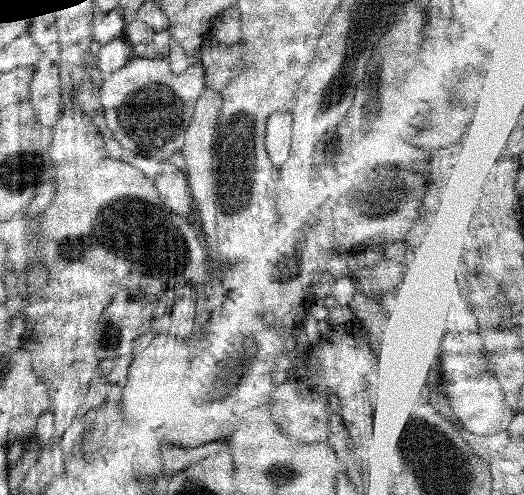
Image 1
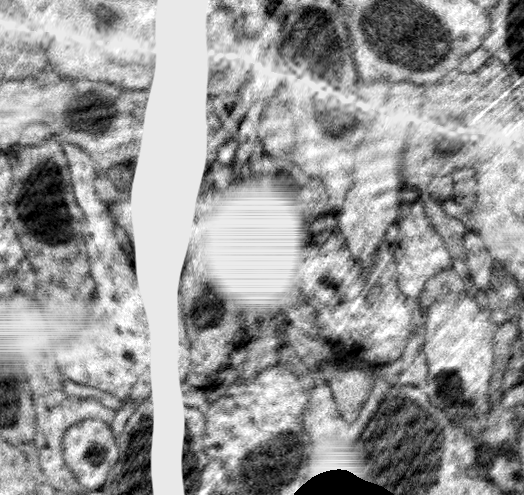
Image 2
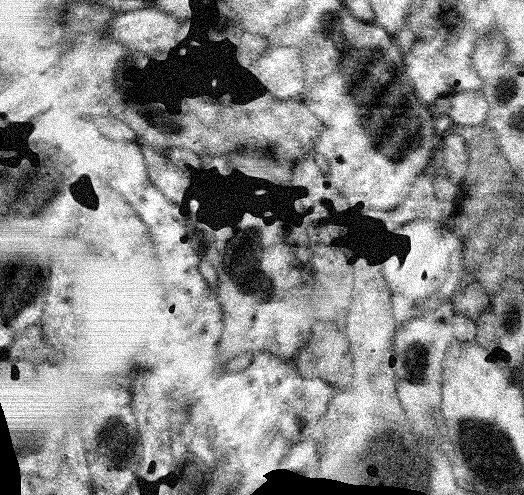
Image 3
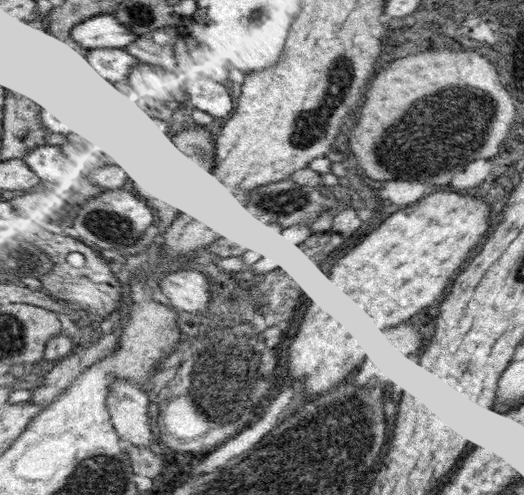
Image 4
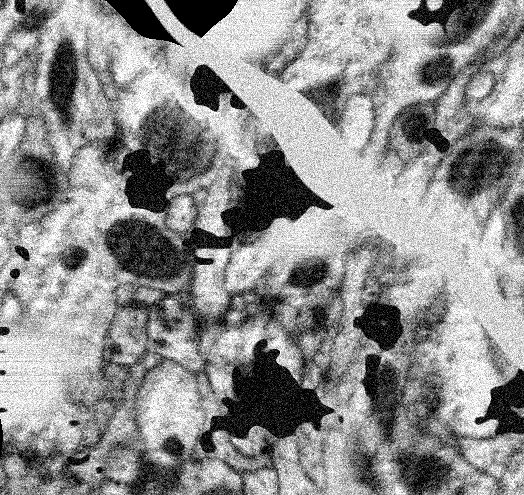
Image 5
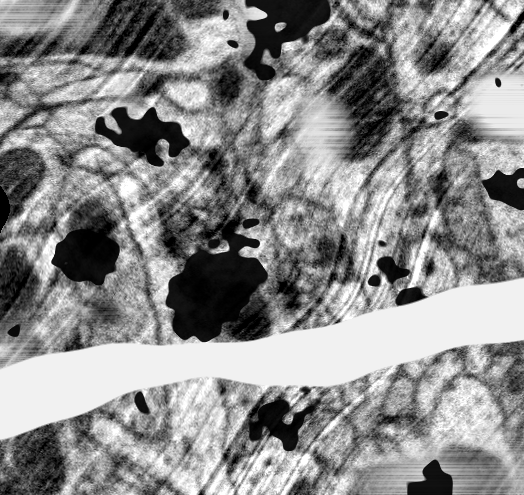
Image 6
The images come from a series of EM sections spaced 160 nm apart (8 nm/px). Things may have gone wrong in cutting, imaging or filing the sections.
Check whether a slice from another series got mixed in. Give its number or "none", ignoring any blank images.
4

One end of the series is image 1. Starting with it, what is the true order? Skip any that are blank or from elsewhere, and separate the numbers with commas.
1, 5, 2, 6, 3

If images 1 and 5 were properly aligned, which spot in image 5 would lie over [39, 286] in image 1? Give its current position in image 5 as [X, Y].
[45, 286]

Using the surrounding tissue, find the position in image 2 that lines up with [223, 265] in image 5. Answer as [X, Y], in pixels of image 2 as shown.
[355, 164]

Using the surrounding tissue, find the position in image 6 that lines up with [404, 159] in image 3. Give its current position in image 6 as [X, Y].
[380, 163]

